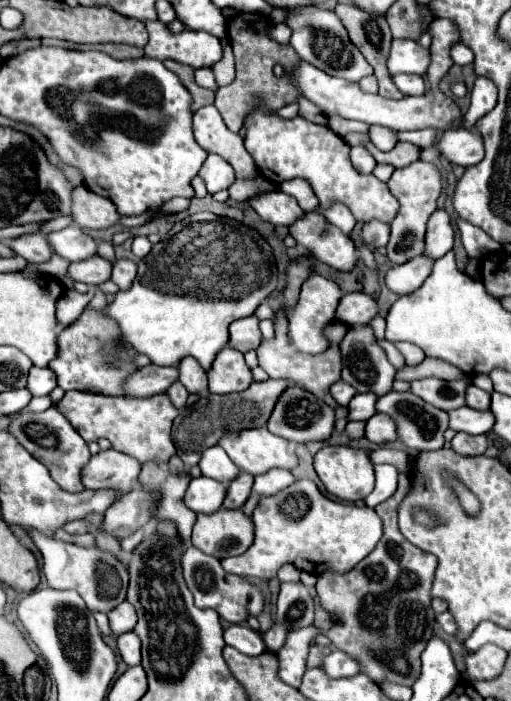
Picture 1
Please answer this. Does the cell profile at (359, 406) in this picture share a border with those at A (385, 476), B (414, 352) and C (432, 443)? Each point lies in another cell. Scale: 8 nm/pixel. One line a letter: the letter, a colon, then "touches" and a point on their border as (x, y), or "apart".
A: apart
B: apart
C: touches (375, 405)

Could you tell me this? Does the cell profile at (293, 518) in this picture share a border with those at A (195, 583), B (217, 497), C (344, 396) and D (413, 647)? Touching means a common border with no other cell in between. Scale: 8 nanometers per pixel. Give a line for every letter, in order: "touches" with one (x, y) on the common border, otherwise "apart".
A: touches (231, 572)
B: apart
C: apart
D: touches (364, 557)

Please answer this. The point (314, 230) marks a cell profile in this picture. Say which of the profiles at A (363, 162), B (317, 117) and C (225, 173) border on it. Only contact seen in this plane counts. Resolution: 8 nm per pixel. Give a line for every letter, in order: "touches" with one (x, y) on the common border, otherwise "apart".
A: apart
B: apart
C: apart

